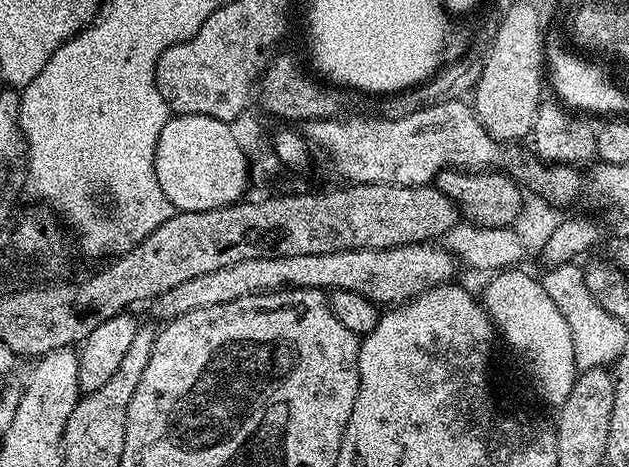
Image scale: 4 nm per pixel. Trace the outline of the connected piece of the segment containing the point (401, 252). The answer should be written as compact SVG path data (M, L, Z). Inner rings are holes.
M438 243L401 245L395 249L353 249L328 255L240 259L240 263L220 267L220 271L208 271L208 275L184 279L184 283L172 287L172 291L164 291L164 295L155 297L152 308L159 322L165 323L175 321L180 315L188 315L188 311L200 311L200 307L232 303L232 299L272 293L276 289L343 289L356 291L379 307L397 307L413 297L419 297L426 289L453 282L454 264L454 254Z

